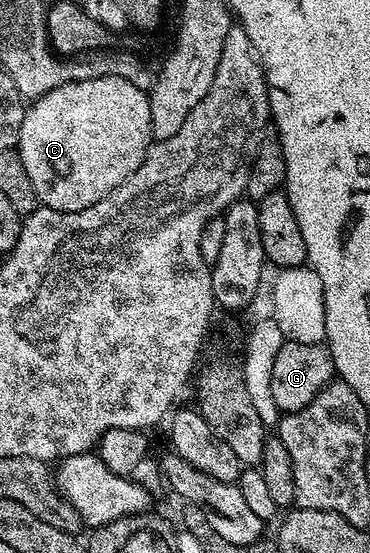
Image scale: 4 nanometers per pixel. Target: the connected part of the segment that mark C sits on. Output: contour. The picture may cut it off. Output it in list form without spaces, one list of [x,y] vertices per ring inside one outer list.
[[[98,76],[94,80],[78,80],[70,84],[62,84],[50,92],[46,92],[40,98],[35,99],[24,111],[18,149],[22,156],[22,164],[26,164],[26,173],[30,175],[30,180],[34,184],[34,192],[40,197],[41,203],[47,209],[61,210],[62,212],[82,212],[82,208],[90,208],[94,204],[98,204],[98,200],[110,196],[110,192],[114,192],[114,188],[118,188],[118,184],[125,182],[144,163],[144,154],[148,150],[151,138],[152,129],[150,128],[148,94],[143,90],[139,90],[134,84],[130,84],[130,80],[125,78]]]

